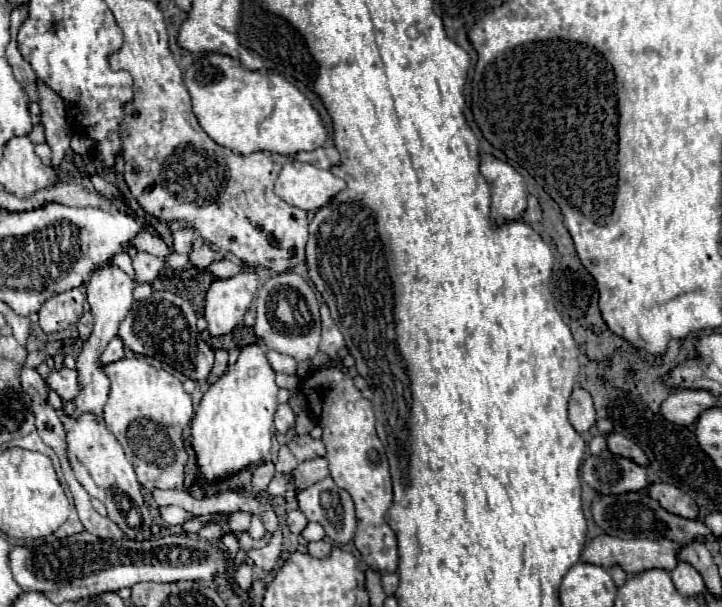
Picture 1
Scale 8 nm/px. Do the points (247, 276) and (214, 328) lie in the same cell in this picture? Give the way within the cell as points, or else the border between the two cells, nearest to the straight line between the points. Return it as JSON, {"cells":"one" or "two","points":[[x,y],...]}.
{"cells":"one","points":[[231,292],[220,312],[213,323]]}

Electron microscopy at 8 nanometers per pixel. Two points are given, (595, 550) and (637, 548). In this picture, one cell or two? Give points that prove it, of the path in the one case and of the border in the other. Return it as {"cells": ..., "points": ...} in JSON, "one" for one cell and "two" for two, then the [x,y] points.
{"cells":"one","points":[[601,552],[608,543]]}

